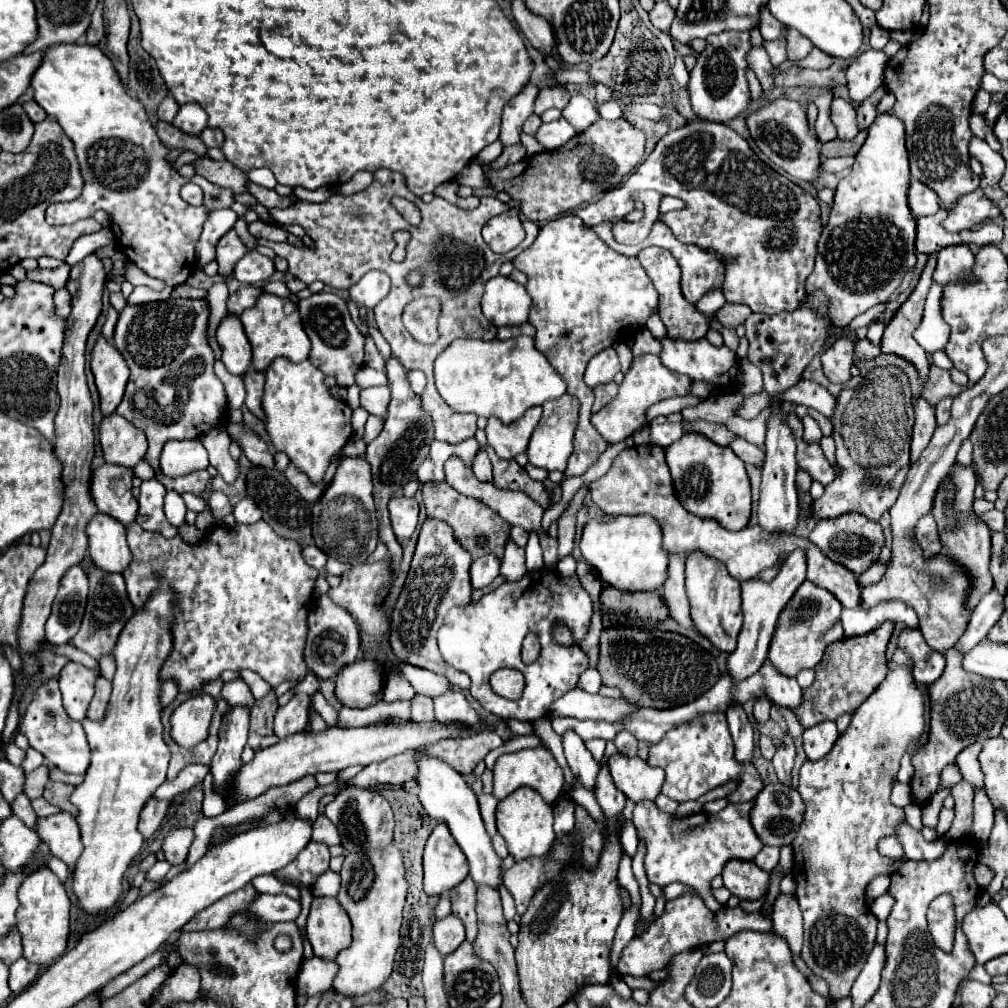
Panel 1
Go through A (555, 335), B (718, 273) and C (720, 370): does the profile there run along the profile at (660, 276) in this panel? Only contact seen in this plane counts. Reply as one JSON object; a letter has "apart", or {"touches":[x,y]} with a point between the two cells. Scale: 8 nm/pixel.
{"A":{"touches":[649,278]},"B":{"touches":[678,265]},"C":{"touches":[684,338]}}

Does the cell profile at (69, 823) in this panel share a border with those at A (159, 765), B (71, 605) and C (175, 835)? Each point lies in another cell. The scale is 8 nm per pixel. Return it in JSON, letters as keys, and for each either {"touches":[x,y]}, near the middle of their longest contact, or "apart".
{"A":{"touches":[81,841]},"B":"apart","C":"apart"}

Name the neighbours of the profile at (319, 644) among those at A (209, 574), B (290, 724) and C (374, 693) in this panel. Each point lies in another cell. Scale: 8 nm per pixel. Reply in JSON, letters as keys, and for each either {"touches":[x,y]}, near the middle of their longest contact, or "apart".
{"A":{"touches":[306,635]},"B":{"touches":[314,674]},"C":{"touches":[345,666]}}

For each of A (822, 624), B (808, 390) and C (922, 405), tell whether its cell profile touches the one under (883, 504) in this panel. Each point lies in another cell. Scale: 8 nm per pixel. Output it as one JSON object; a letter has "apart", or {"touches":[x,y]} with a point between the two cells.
{"A":"apart","B":{"touches":[834,408]},"C":{"touches":[911,432]}}

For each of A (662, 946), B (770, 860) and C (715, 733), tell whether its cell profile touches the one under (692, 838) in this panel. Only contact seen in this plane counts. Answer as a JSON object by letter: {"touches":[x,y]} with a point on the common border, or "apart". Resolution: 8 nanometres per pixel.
{"A":{"touches":[706,904]},"B":{"touches":[758,852]},"C":{"touches":[740,802]}}

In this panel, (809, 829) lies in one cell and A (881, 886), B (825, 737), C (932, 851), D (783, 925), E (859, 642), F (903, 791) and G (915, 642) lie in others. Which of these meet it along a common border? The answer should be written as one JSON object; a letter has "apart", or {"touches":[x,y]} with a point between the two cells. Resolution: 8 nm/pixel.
{"A":{"touches":[872,879]},"B":{"touches":[827,753]},"C":{"touches":[896,824]},"D":{"touches":[802,921]},"E":{"touches":[870,694]},"F":{"touches":[891,801]},"G":{"touches":[914,678]}}

